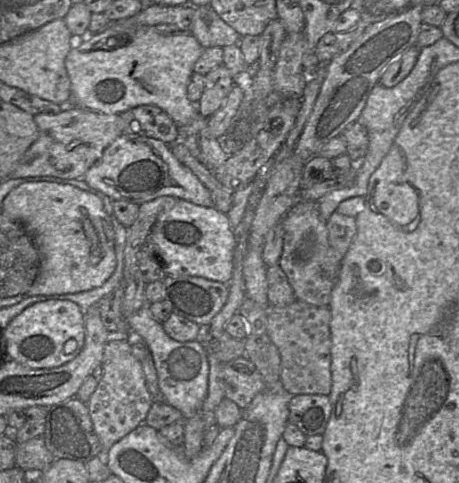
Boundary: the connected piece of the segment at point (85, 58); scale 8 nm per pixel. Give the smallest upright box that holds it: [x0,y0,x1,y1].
[64,25,203,128]

